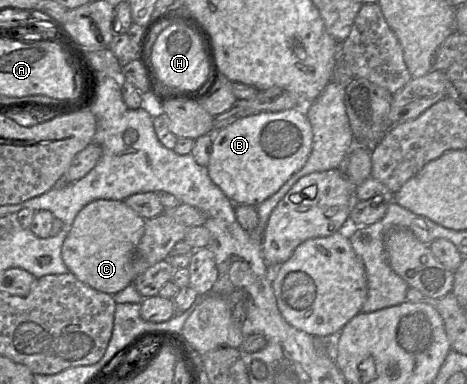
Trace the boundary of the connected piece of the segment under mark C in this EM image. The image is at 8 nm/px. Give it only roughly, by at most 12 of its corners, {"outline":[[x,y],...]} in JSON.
{"outline":[[97,199],[76,216],[62,259],[115,295],[132,284],[145,219]]}

